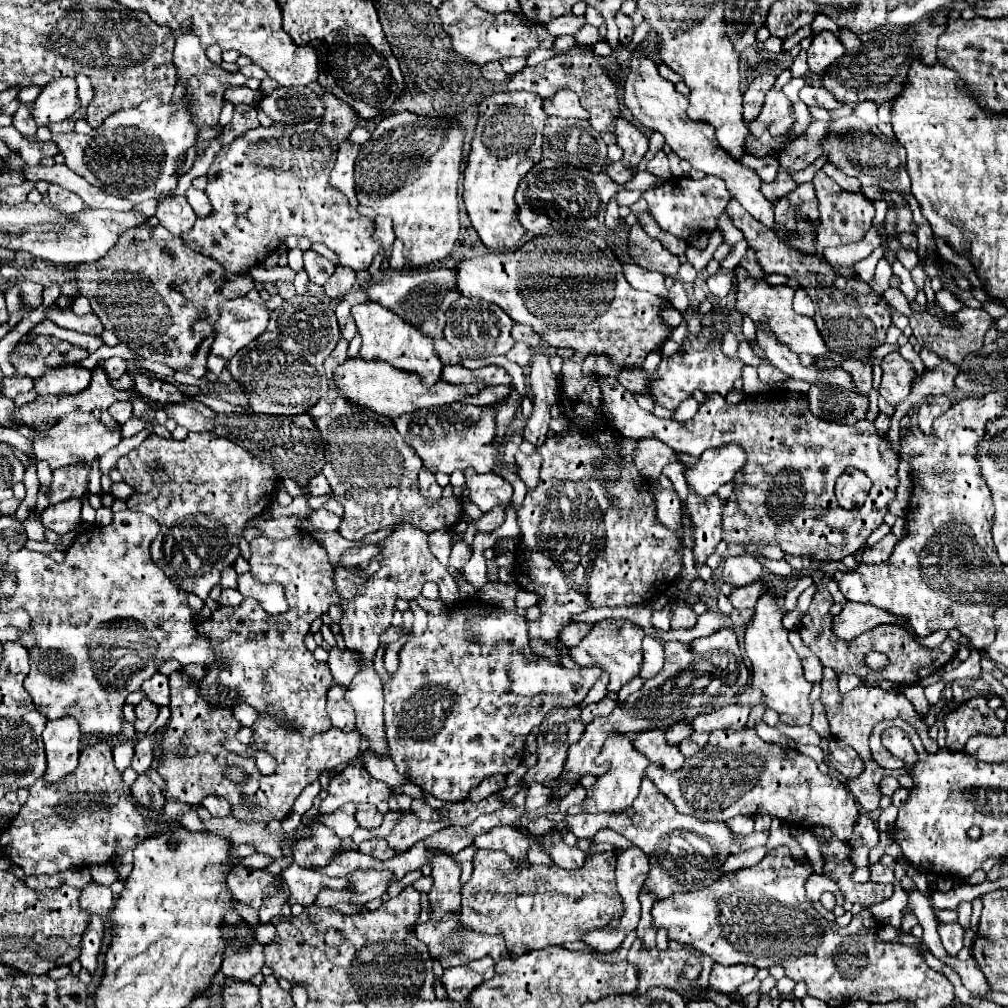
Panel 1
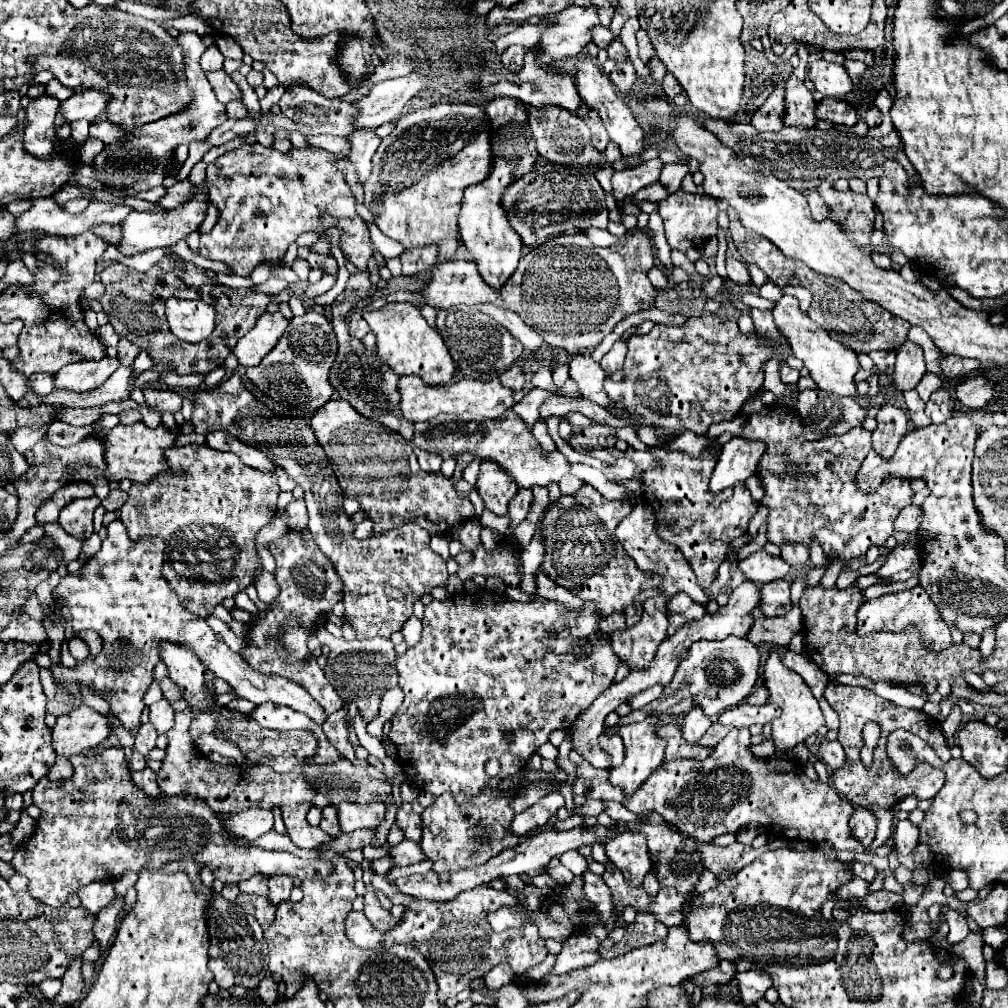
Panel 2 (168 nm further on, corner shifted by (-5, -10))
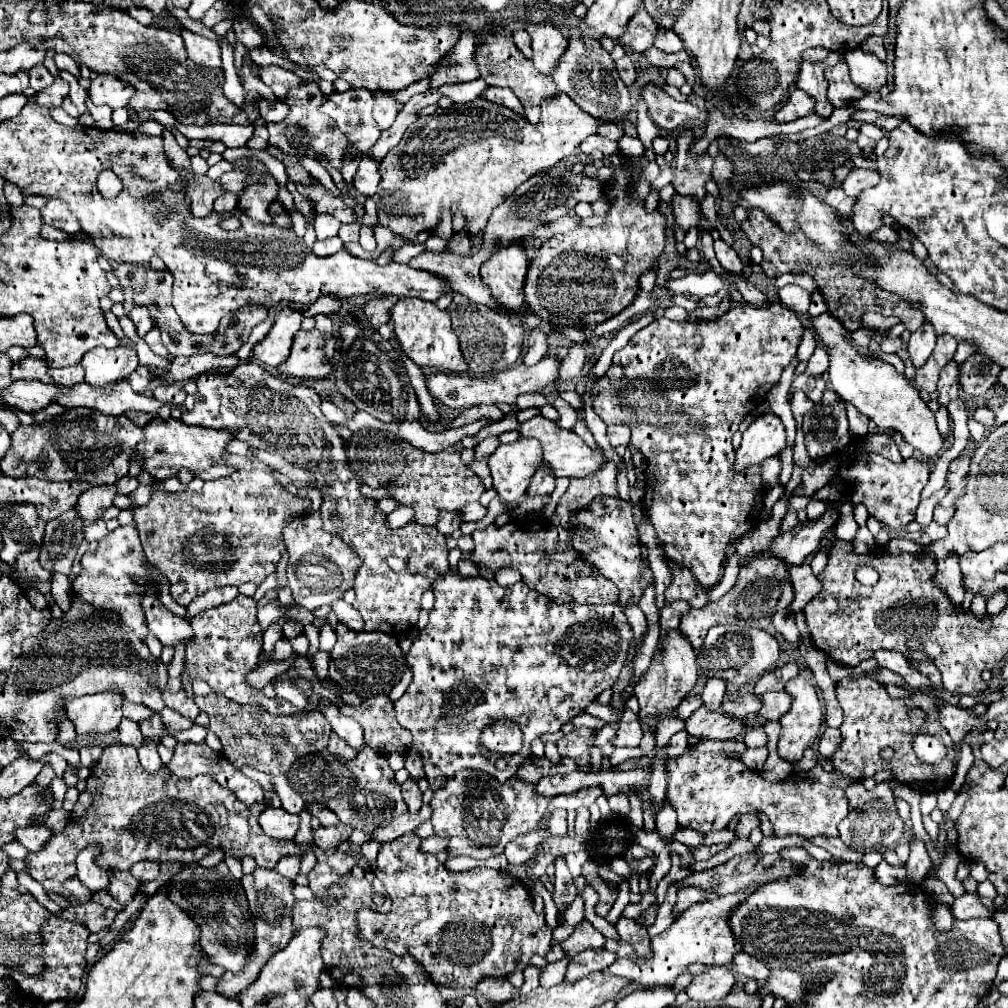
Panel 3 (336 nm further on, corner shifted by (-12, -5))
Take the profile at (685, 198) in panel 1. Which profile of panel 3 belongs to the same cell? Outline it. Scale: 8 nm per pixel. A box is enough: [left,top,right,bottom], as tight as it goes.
[673,196,701,236]

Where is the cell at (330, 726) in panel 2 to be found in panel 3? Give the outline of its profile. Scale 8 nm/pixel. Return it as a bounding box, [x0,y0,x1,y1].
[327,732,357,760]

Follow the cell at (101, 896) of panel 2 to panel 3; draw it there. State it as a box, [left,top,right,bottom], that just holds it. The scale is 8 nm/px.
[77,844,109,892]

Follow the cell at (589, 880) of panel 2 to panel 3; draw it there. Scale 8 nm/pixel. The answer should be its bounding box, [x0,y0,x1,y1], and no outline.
[615,916,653,958]

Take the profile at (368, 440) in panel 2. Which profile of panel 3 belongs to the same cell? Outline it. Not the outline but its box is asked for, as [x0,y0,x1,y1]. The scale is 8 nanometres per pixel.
[347,434,485,526]

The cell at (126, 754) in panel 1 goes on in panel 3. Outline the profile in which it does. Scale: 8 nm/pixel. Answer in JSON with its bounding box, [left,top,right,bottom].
[161,708,193,730]

